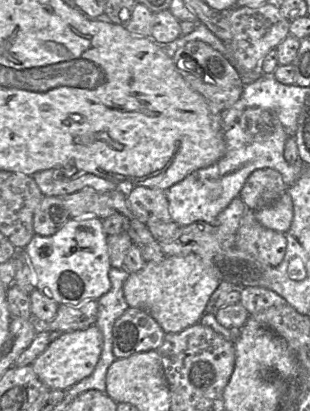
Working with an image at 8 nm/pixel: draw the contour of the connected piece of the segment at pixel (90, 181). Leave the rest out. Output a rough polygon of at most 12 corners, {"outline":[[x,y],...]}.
{"outline":[[59,169],[32,175],[44,196],[85,188],[106,192],[116,183],[90,173],[63,177]]}

